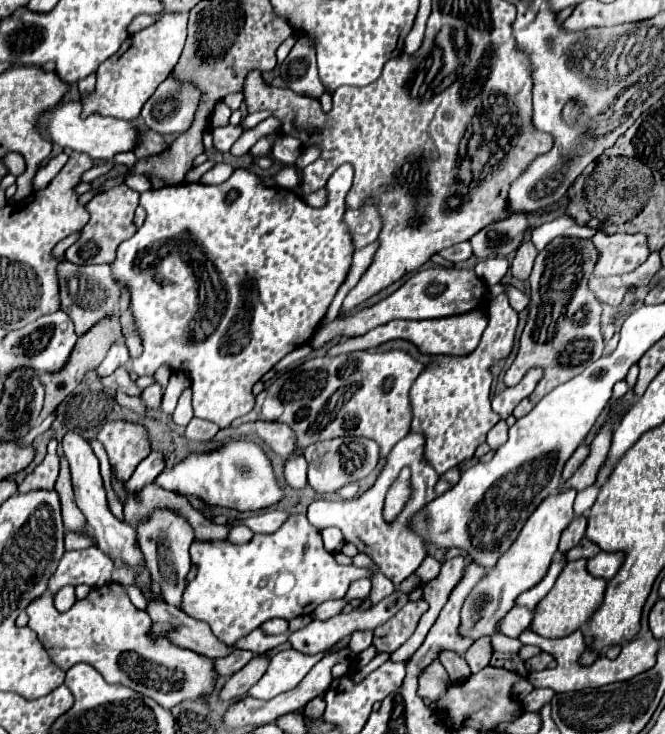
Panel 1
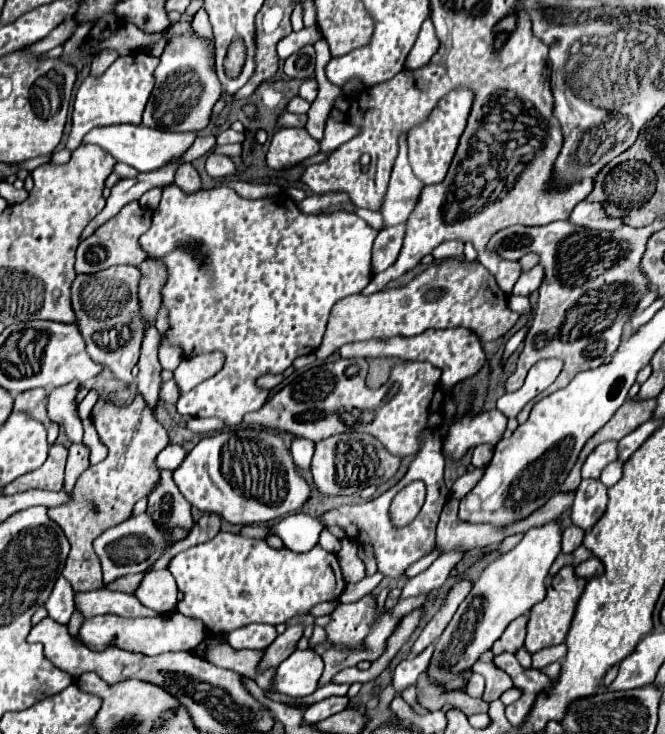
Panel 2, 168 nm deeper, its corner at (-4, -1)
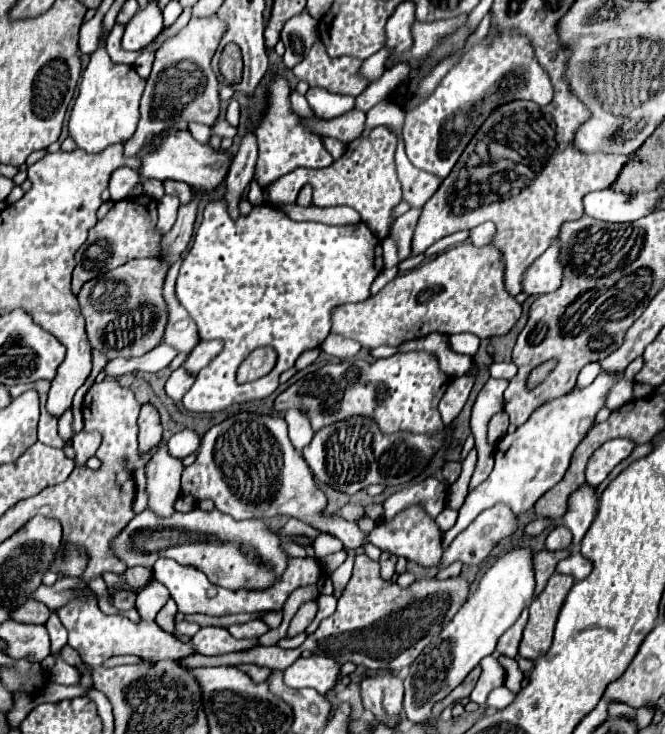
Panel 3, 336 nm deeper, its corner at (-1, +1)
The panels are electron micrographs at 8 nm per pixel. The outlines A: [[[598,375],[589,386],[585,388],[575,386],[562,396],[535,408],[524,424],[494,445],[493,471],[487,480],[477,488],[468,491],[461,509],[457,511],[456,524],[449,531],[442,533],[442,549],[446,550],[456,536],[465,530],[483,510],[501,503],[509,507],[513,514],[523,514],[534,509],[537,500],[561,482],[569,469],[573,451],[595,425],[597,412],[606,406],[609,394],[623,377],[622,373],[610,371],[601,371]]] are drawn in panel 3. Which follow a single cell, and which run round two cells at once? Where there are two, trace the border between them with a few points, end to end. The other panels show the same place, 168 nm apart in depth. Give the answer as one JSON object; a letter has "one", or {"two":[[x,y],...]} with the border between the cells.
{"A":"one"}

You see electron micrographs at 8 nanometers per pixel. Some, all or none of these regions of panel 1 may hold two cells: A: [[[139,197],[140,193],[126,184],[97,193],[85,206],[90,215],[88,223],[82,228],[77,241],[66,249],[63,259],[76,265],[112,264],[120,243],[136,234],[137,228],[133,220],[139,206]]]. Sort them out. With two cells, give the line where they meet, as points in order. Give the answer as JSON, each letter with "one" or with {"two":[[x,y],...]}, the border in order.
{"A":"one"}

